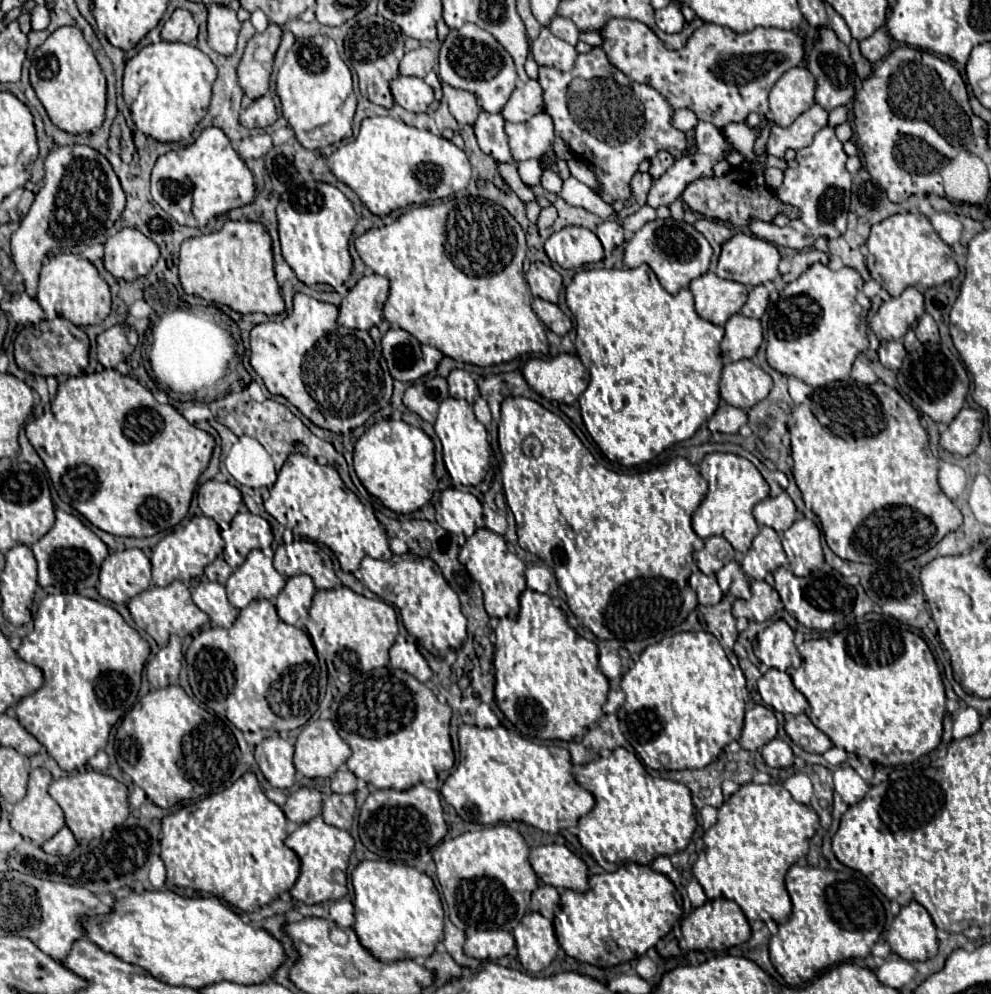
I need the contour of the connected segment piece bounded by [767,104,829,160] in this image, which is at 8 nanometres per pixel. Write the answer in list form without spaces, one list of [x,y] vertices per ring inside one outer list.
[[[813,104],[807,112],[803,112],[791,126],[781,128],[774,124],[771,128],[771,136],[767,142],[767,154],[773,154],[777,158],[785,158],[785,150],[801,150],[813,142],[813,136],[827,126],[829,112],[821,108],[819,104]]]

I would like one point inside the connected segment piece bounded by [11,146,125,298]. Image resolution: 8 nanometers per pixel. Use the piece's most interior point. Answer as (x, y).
(80, 191)

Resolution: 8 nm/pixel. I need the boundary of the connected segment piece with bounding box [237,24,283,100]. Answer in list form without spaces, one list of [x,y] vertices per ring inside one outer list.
[[[269,24],[261,34],[255,34],[245,48],[241,64],[237,68],[239,84],[249,98],[259,98],[269,90],[269,78],[273,70],[273,56],[281,42],[281,26]]]

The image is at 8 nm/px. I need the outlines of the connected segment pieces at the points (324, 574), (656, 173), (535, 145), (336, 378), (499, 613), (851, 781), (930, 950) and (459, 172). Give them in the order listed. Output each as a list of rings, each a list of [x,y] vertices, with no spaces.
[[[299,540],[283,546],[291,568],[295,568],[297,574],[309,574],[315,582],[315,588],[335,588],[339,584],[333,572],[333,562],[319,544],[311,540]]]
[[[661,150],[661,152],[657,152],[655,158],[651,158],[649,174],[651,174],[653,178],[659,178],[659,176],[669,168],[669,166],[673,166],[673,162],[675,162],[675,156],[669,154],[667,150]]]
[[[539,112],[529,122],[521,122],[521,124],[507,122],[505,134],[509,138],[511,156],[517,164],[525,162],[529,158],[541,158],[543,156],[543,162],[547,166],[553,166],[553,152],[549,148],[551,148],[555,134],[553,134],[551,116],[547,112]]]
[[[295,294],[293,304],[293,314],[289,314],[281,322],[257,324],[251,330],[251,366],[261,376],[271,394],[287,398],[315,426],[337,434],[347,434],[353,428],[363,426],[369,416],[389,404],[393,378],[381,368],[379,360],[375,358],[375,344],[369,332],[349,328],[343,330],[337,324],[337,306],[319,302],[305,294]]]
[[[479,528],[471,538],[467,538],[465,546],[460,549],[459,562],[467,568],[471,578],[481,586],[485,610],[491,618],[513,618],[519,612],[519,596],[527,588],[525,586],[525,562],[517,558],[517,554],[509,552],[503,536]]]
[[[851,766],[835,768],[833,782],[835,782],[835,790],[841,794],[843,802],[847,802],[849,806],[857,804],[869,790],[869,786],[863,782],[863,778]]]
[[[913,900],[911,904],[903,906],[901,912],[895,916],[887,934],[887,944],[903,960],[929,960],[937,954],[935,934],[937,928],[929,912]]]
[[[391,116],[365,118],[359,136],[329,156],[329,168],[375,216],[387,216],[397,208],[445,198],[463,190],[471,178],[465,152],[451,140],[407,126],[403,120]]]

